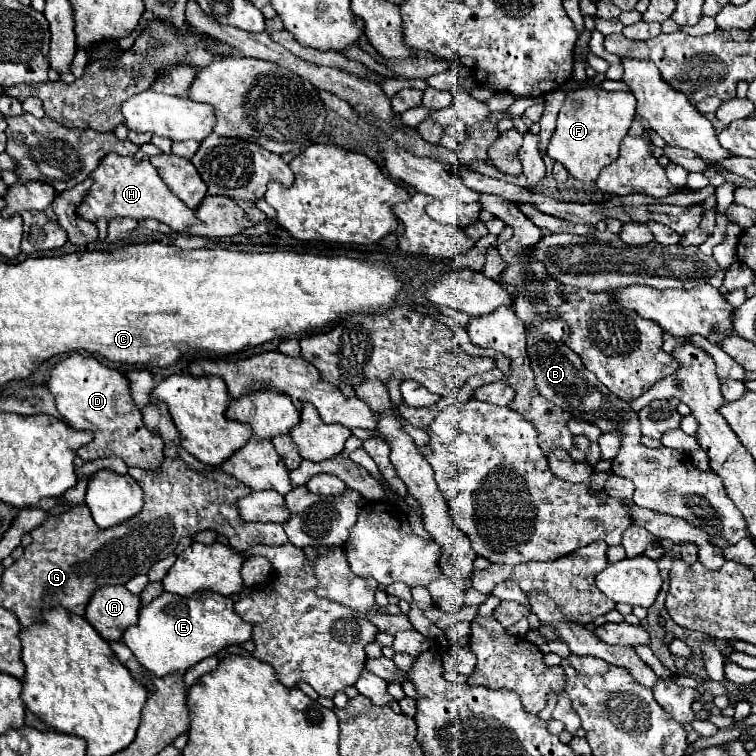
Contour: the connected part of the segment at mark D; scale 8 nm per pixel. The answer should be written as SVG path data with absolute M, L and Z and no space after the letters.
M71 354L69 358L59 360L49 370L47 388L55 396L57 410L69 426L91 430L95 434L95 438L89 444L77 450L77 456L83 462L119 456L127 466L139 466L151 470L157 470L157 466L163 462L165 444L161 442L161 436L151 434L145 428L141 412L133 406L129 394L129 382L121 372L101 364L93 356Z

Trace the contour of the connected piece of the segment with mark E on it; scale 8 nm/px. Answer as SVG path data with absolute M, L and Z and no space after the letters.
M163 592L141 608L139 622L129 626L123 634L123 642L137 656L141 666L159 678L171 672L185 672L225 646L243 644L249 638L251 626L235 614L233 600L214 592L204 592L200 598L183 598Z

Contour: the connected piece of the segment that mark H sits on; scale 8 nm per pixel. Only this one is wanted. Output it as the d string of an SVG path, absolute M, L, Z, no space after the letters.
M107 154L95 172L91 172L91 178L95 178L89 194L85 196L85 202L77 208L77 214L83 220L97 222L99 218L105 218L107 222L113 218L135 218L135 220L159 220L167 224L173 232L187 232L189 226L197 224L197 216L193 210L189 210L177 196L171 194L171 190L161 180L155 166L149 162L149 158L143 158L141 162L135 162L131 156L117 156Z

